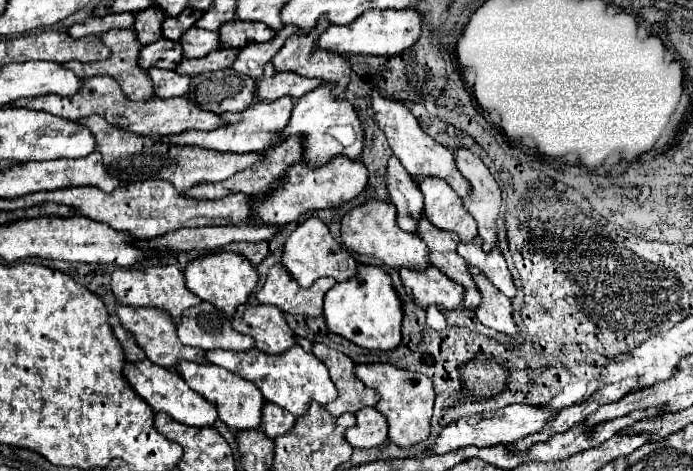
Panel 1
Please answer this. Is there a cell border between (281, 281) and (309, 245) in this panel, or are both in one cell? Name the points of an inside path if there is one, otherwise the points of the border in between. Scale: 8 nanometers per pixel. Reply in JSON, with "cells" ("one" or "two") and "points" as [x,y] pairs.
{"cells":"two","points":[[281,263],[301,288],[310,288],[319,278],[324,277],[334,278],[336,282]]}

